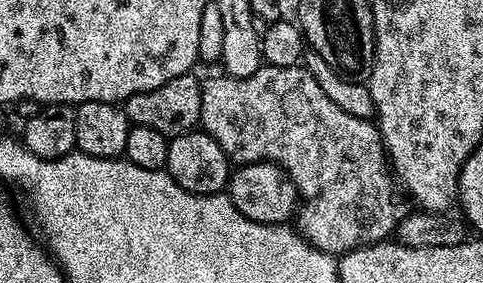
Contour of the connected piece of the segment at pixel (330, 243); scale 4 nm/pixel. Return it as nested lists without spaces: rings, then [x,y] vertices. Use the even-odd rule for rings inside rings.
[[[265,64],[254,76],[219,77],[201,85],[200,126],[205,134],[218,140],[229,163],[273,162],[288,173],[298,195],[294,226],[310,245],[339,256],[372,242],[385,241],[391,235],[388,233],[397,229],[398,220],[406,210],[396,206],[398,182],[390,169],[380,131],[369,119],[342,112],[342,108],[318,88],[318,80],[314,80],[303,65],[278,68]]]

